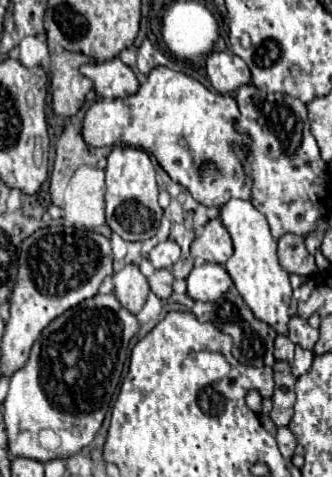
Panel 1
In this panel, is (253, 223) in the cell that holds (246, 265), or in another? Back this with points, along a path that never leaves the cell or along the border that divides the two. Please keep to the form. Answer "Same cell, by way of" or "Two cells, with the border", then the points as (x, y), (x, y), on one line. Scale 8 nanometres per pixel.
Same cell, by way of (247, 252)

